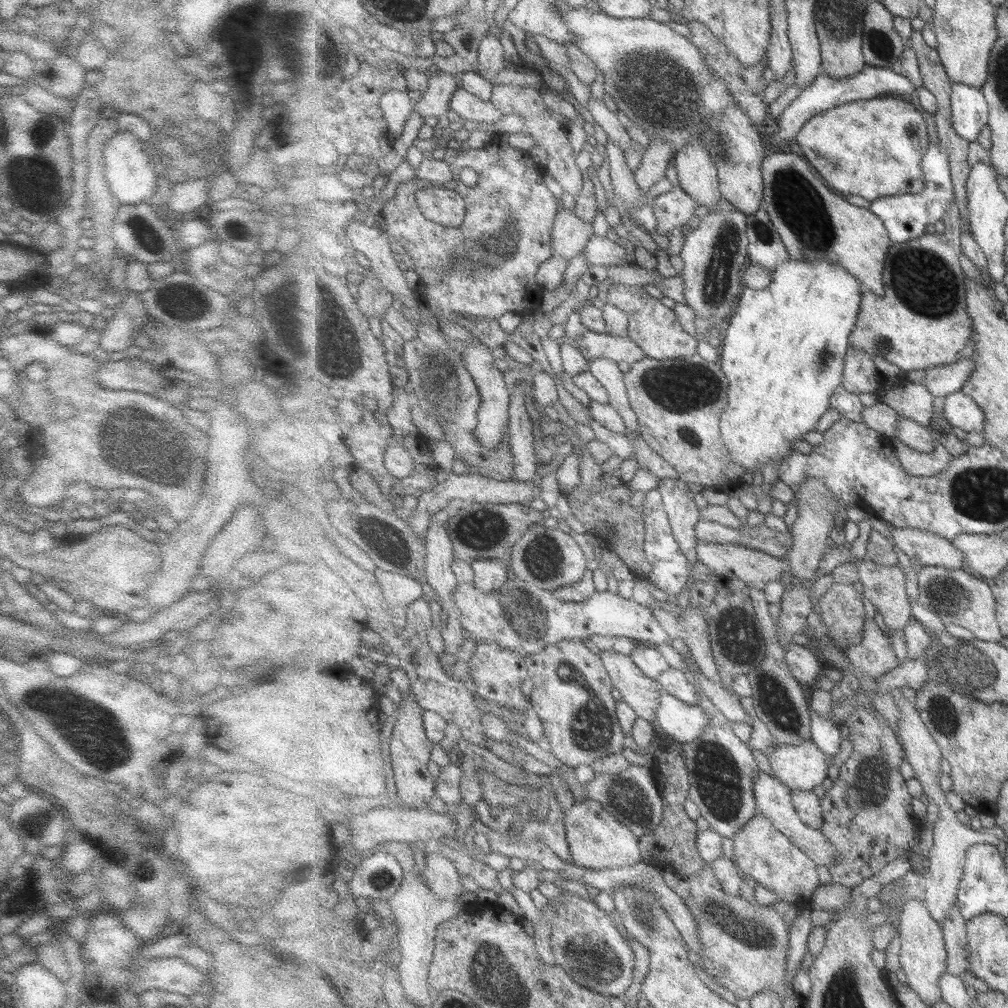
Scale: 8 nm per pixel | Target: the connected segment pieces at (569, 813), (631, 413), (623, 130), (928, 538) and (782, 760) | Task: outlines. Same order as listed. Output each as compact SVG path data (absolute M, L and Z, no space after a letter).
M587 799L582 803L575 802L565 813L567 840L572 852L572 862L574 865L601 870L606 868L631 867L644 861L642 848L640 847L640 837L637 836L626 824L617 820L600 802Z
M599 358L591 361L590 371L607 389L610 399L609 405L613 406L617 410L617 413L624 419L627 436L634 441L635 436L640 433L640 424L635 410L631 408L624 373L621 372L618 362Z
M593 96L589 98L587 108L594 121L607 134L608 140L618 144L625 152L628 148L631 148L633 140L631 140L631 136L627 132L627 122L620 113L611 112L603 99Z
M891 528L893 542L910 559L913 567L941 567L967 570L963 554L953 548L951 541L938 534L918 528Z
M813 740L799 745L780 745L767 753L773 775L792 791L809 792L823 784L829 770L825 757L826 753Z

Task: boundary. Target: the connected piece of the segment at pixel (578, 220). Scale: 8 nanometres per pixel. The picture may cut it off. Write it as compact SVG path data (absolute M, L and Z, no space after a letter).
M559 206L559 213L554 222L554 256L567 260L577 258L586 250L587 243L593 237L593 226L579 216L576 210L567 210Z

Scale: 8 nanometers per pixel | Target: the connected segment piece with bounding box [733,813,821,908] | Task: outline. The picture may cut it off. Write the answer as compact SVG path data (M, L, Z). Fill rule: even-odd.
M758 813L745 823L733 839L733 848L733 861L746 879L753 878L755 884L775 893L778 901L794 904L798 908L810 905L821 885L817 875L818 864L787 835L779 832L765 815Z

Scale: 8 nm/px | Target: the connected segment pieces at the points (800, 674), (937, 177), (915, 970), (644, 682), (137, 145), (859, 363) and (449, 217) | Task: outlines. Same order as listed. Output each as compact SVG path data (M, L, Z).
M791 644L786 648L785 658L792 675L801 684L816 684L825 672L821 660L809 646Z
M930 142L922 167L926 175L926 187L917 194L886 196L870 204L871 212L875 213L886 225L893 243L906 243L925 236L927 228L943 221L947 210L956 201L956 192L951 172L950 154L947 147L938 142Z
M910 900L903 906L898 932L902 948L900 966L909 985L927 1004L942 998L941 978L946 975L948 952L943 928L921 900Z
M605 649L599 654L612 678L614 688L625 702L638 712L638 718L654 722L661 703L661 686L647 676L630 656Z
M129 130L115 131L104 144L102 157L104 162L104 177L112 195L120 204L137 204L147 200L155 190L157 174L147 155L150 146L141 142Z
M851 346L846 356L843 386L855 394L861 392L876 394L883 385L884 381L879 376L873 359L866 352Z
M422 188L417 193L417 202L425 218L445 228L462 227L465 221L466 200L455 189Z

